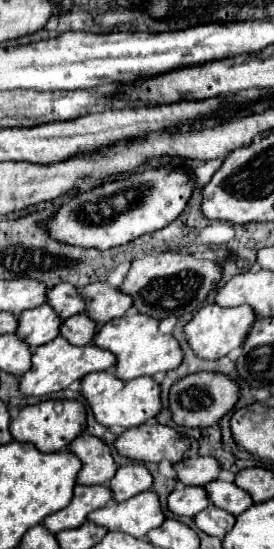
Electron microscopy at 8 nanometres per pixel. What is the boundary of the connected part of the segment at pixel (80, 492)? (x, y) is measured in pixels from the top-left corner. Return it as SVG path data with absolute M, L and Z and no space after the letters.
M78 484L74 488L74 498L72 502L58 510L56 514L48 516L44 520L44 526L50 532L60 532L60 530L68 530L68 528L78 528L86 522L88 514L110 504L112 502L112 490L104 484L96 484L96 486L82 486Z

